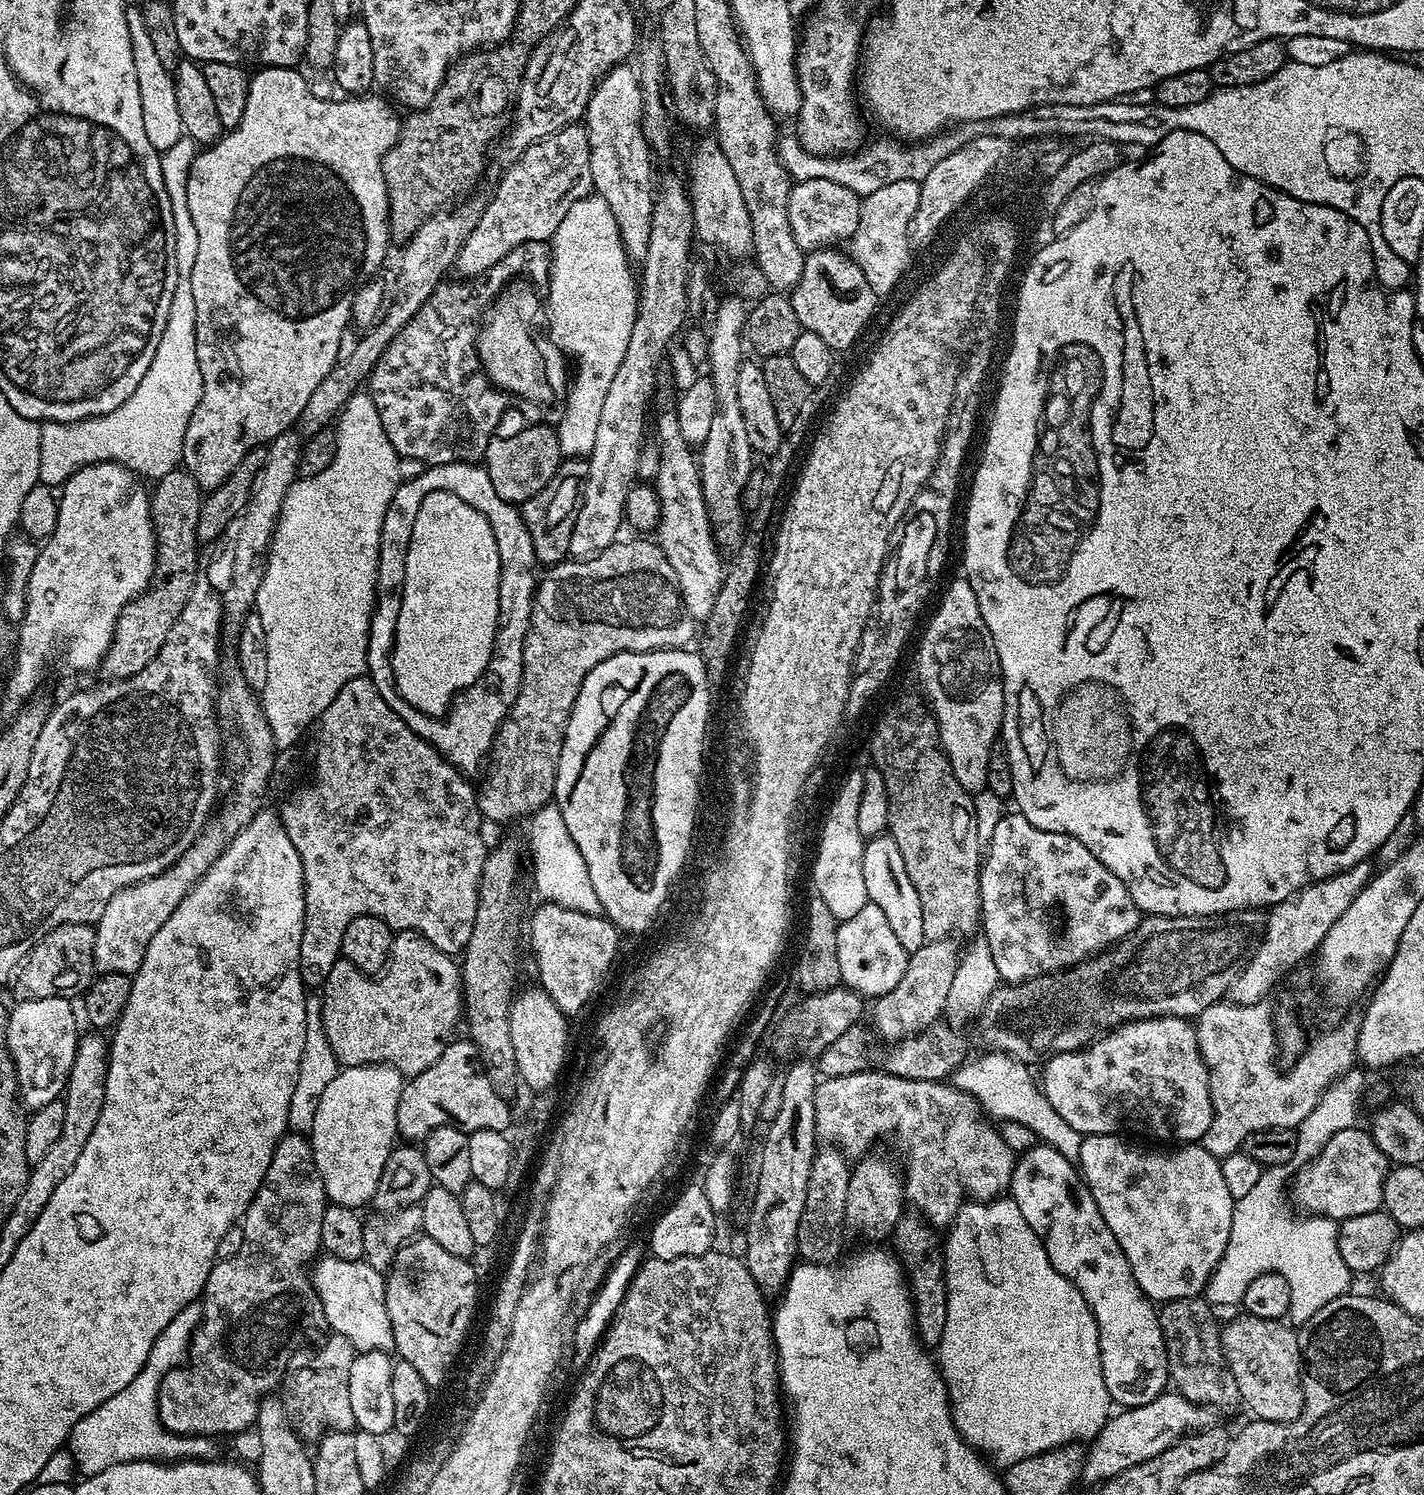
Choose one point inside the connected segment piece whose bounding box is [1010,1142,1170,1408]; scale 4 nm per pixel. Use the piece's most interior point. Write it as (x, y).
(1050, 1191)

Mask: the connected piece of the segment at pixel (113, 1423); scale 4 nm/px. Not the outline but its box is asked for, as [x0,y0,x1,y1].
[66,1303,213,1478]

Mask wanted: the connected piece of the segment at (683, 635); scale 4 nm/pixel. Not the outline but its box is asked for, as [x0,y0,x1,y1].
[478,538,697,824]

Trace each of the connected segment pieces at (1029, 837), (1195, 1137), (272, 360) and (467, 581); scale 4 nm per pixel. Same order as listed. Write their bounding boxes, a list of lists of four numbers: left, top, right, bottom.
[[980,814,1141,986],[1042,1016,1212,1142],[182,67,402,490],[392,490,500,718]]

